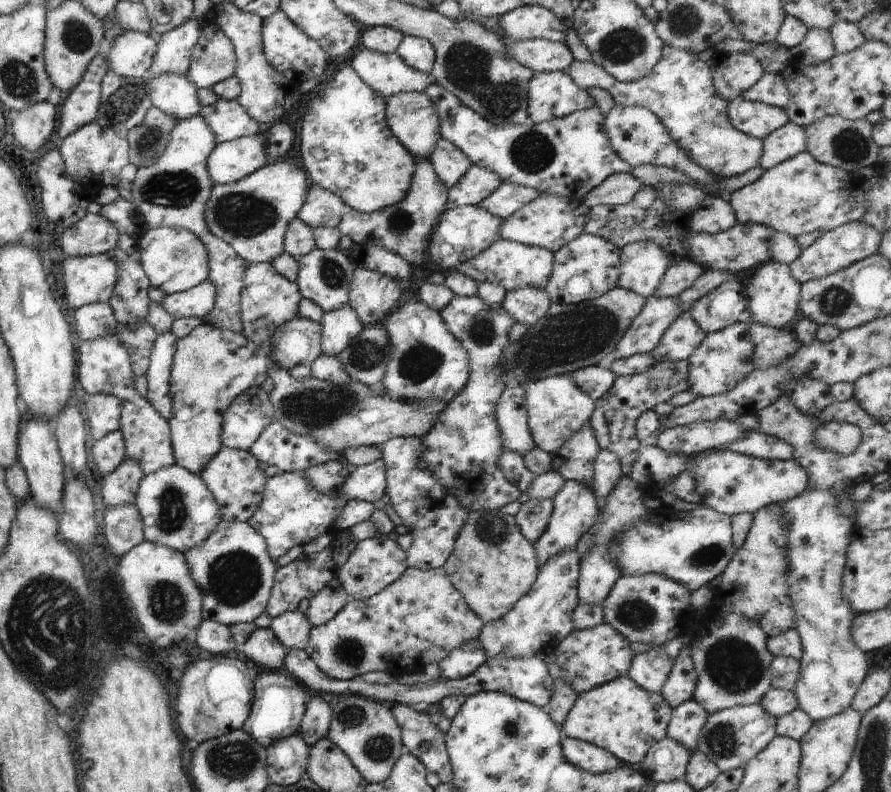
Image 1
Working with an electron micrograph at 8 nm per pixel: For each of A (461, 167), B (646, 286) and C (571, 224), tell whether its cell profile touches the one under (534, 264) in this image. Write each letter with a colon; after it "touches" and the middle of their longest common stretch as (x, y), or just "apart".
A: apart
B: apart
C: touches (526, 245)

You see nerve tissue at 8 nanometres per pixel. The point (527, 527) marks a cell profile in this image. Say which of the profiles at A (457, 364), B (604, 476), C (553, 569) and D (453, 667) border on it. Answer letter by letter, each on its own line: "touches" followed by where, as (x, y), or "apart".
A: apart
B: apart
C: apart
D: apart

